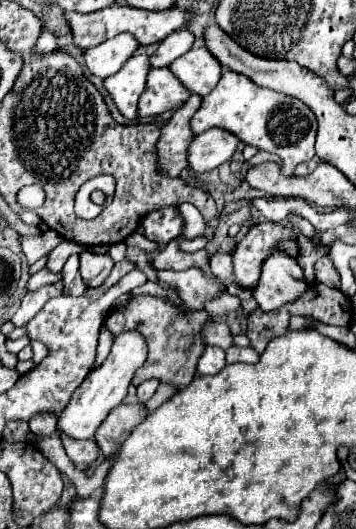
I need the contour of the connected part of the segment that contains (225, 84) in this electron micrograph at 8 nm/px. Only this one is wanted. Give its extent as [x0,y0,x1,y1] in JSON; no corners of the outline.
[191,70,317,174]

